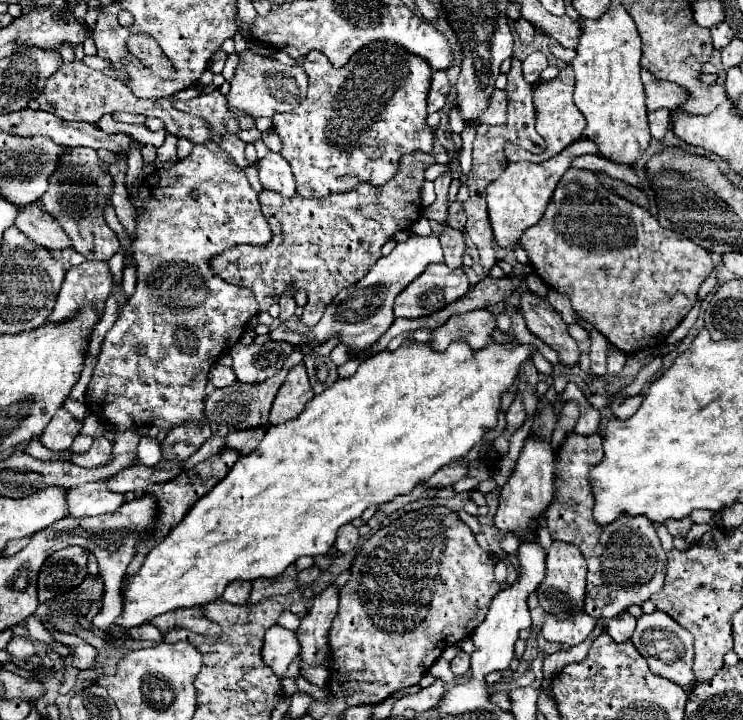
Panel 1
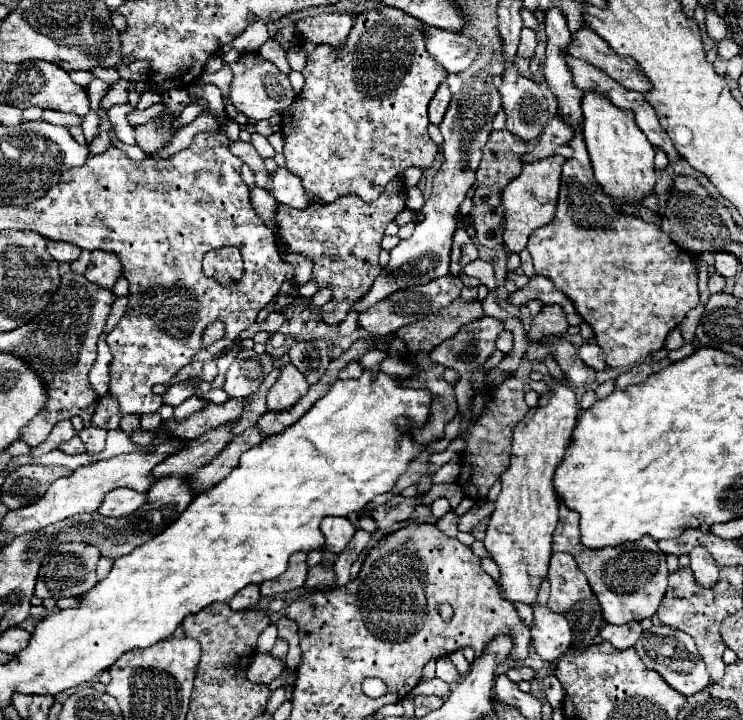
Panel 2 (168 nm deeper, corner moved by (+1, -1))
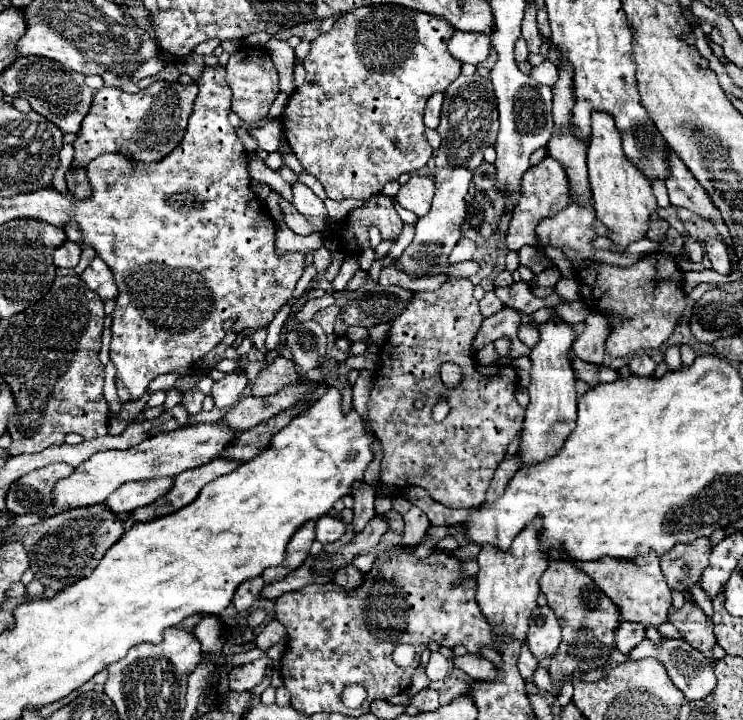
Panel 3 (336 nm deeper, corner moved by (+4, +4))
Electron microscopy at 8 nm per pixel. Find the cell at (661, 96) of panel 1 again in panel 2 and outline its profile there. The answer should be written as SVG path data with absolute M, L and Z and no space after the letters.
M583 25L569 43L569 55L583 59L597 69L605 71L611 79L621 83L629 91L639 91L639 93L649 93L653 85L649 85L649 79L641 69L637 69L637 63L631 57L619 57L609 49L609 45L587 25Z

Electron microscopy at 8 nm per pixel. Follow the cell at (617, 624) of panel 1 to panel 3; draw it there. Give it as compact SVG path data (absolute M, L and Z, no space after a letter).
M620 622L616 628L616 648L622 654L628 654L632 648L636 648L646 638L646 630L642 624L634 622Z

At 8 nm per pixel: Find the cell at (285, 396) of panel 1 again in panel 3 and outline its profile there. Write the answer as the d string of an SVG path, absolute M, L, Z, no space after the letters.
M278 356L274 362L266 364L256 382L252 384L252 396L270 396L276 394L286 384L296 384L300 380L294 362Z

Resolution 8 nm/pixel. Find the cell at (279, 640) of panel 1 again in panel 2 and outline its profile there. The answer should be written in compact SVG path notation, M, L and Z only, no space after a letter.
M257 653L247 669L247 677L253 683L271 683L277 679L285 669L285 663L271 653Z

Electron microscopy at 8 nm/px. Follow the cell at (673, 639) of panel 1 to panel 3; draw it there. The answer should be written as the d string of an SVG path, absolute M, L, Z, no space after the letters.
M646 638L626 658L630 658L630 660L642 660L642 658L650 658L650 656L658 658L666 666L668 676L672 678L674 686L684 692L686 700L702 700L702 698L706 698L716 688L716 676L714 676L712 666L706 662L706 658L696 648L692 648L684 640L666 640L664 638L660 644L652 644Z

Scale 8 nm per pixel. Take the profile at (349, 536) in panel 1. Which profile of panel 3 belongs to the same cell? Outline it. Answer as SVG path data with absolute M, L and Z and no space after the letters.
M326 514L326 516L318 518L318 522L316 522L316 540L322 544L332 544L344 534L344 530L346 530L346 526L342 520L336 520Z

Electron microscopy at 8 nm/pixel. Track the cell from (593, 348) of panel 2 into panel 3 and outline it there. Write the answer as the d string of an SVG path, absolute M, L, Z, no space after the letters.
M590 312L586 318L584 332L574 342L574 356L582 358L584 362L604 364L604 342L610 334L608 320L602 314Z

